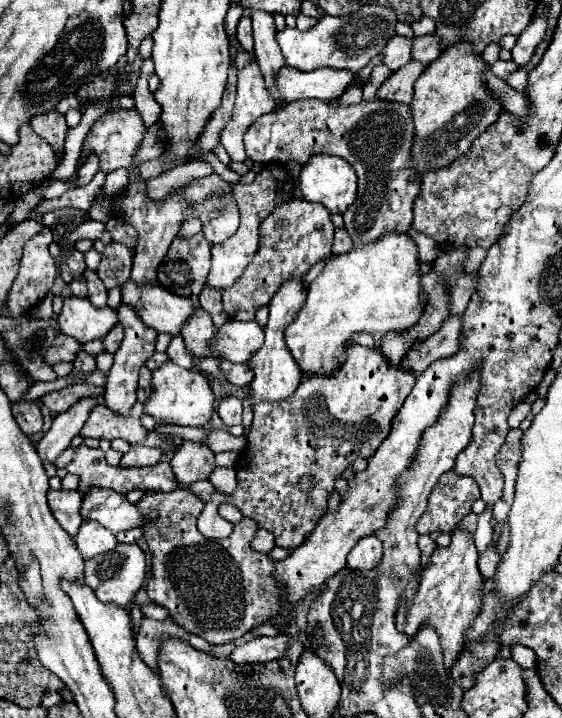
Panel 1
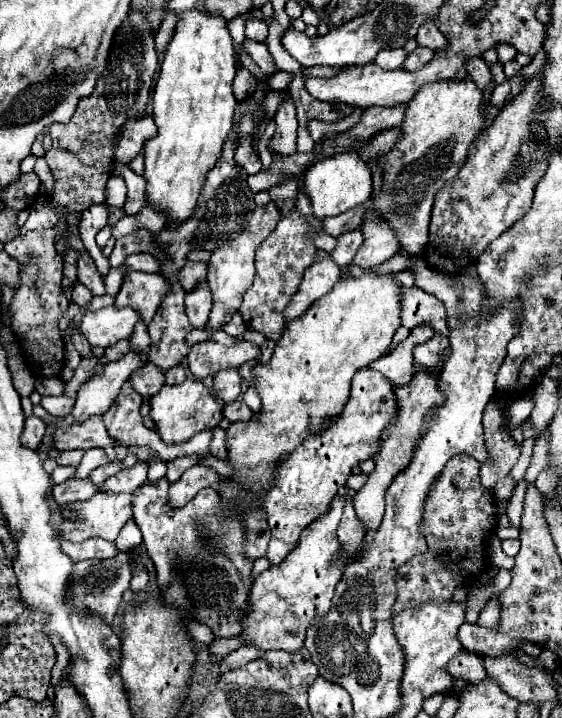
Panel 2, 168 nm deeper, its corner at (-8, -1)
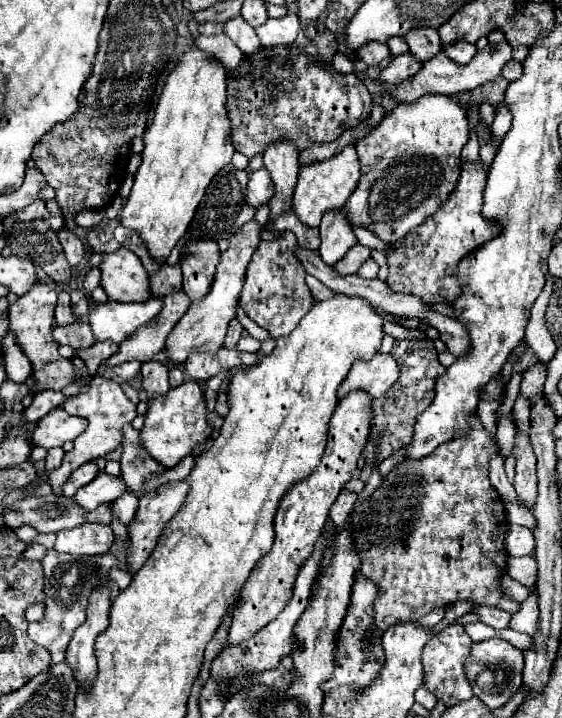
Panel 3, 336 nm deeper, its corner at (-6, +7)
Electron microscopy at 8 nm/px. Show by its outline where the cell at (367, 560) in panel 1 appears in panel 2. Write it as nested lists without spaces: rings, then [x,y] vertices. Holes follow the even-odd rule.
[[[352,504],[344,506],[344,514],[340,520],[340,528],[338,528],[338,540],[340,540],[340,544],[344,544],[344,548],[348,550],[348,554],[352,558],[360,556],[362,540],[364,540],[364,528],[362,528],[360,520],[356,518]]]

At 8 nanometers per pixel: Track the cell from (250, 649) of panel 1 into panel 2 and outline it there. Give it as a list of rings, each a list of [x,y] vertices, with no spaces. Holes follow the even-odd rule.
[[[238,648],[238,650],[234,650],[234,652],[230,652],[222,662],[220,662],[220,674],[224,674],[228,668],[242,668],[242,666],[246,666],[248,662],[252,662],[252,660],[256,660],[256,658],[260,658],[262,656],[262,650],[258,650],[258,648]]]

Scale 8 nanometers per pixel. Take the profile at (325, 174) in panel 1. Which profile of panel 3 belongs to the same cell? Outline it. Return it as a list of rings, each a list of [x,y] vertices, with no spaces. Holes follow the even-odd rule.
[[[346,146],[338,156],[318,162],[314,166],[300,168],[298,174],[298,184],[294,188],[294,198],[292,198],[292,208],[298,214],[298,218],[308,224],[308,226],[318,226],[320,218],[328,210],[338,210],[344,206],[348,196],[354,192],[356,184],[360,180],[360,160],[356,154],[354,146]]]

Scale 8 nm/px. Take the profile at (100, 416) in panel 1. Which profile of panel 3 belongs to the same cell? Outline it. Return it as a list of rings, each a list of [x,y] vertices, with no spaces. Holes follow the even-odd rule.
[[[54,408],[54,412],[48,412],[36,426],[32,434],[32,442],[42,448],[54,448],[62,446],[68,440],[78,438],[86,430],[86,418],[82,416],[70,416],[64,408]]]

